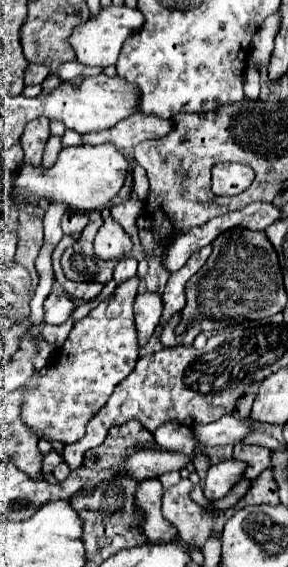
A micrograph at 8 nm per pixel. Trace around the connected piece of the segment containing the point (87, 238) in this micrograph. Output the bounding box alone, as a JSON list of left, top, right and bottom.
[61,219,109,283]

